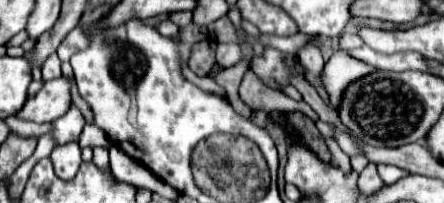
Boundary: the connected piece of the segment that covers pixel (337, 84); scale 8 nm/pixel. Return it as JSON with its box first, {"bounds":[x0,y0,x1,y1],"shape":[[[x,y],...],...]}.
{"bounds":[323,51,375,107],"shape":[[[339,51],[335,53],[329,63],[325,65],[325,71],[323,71],[323,85],[331,97],[331,103],[335,107],[339,107],[339,99],[341,99],[341,93],[343,89],[353,83],[355,79],[367,75],[375,71],[373,67],[349,57],[345,51]]]}

